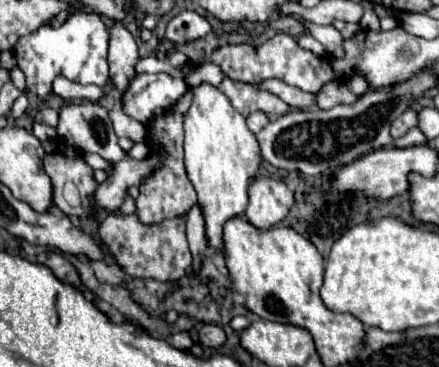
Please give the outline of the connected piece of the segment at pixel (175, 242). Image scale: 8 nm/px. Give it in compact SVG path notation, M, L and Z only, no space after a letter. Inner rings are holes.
M109 214L99 226L99 238L113 262L131 278L153 278L161 282L173 282L185 276L191 268L191 252L185 236L185 218L175 216L159 224L143 224L137 214Z

